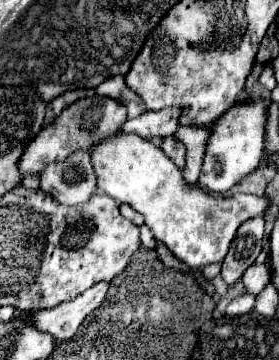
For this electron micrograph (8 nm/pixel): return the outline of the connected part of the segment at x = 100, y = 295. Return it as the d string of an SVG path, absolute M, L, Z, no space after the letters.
M100 280L94 286L90 286L86 292L82 292L76 300L64 302L64 304L56 306L56 308L30 312L30 318L32 318L32 322L34 322L34 326L38 330L50 332L58 340L70 340L76 334L82 320L94 308L100 306L100 302L104 300L108 288L110 288L110 282Z

